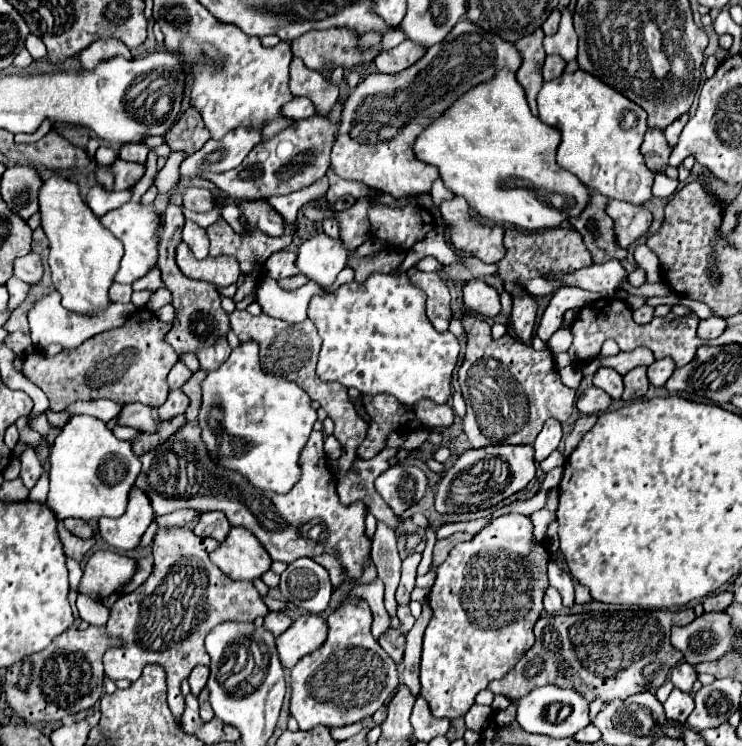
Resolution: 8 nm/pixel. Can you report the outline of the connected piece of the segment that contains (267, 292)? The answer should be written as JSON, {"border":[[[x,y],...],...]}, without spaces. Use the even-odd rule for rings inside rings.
{"border":[[[264,277],[256,291],[256,301],[260,303],[260,309],[264,315],[286,323],[300,323],[308,317],[306,315],[308,299],[316,293],[324,293],[324,291],[312,281],[300,289],[284,291],[282,287],[278,287],[274,279]]]}

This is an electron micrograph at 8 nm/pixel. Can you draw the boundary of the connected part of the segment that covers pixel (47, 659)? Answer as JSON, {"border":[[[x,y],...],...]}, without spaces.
{"border":[[[70,627],[58,635],[44,651],[16,661],[4,677],[4,693],[8,705],[26,721],[60,721],[78,711],[90,709],[104,695],[102,657],[108,647],[122,645],[112,639],[106,627],[88,627],[84,631]]]}

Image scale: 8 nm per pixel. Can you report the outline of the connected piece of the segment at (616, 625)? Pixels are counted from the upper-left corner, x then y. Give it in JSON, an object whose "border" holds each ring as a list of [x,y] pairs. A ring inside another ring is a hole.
{"border":[[[682,609],[682,611],[616,611],[616,613],[580,613],[580,615],[548,615],[540,617],[534,625],[534,635],[536,643],[522,655],[522,659],[504,675],[504,679],[492,681],[488,689],[492,693],[500,693],[508,699],[518,699],[520,695],[530,693],[532,689],[540,685],[558,685],[558,687],[568,687],[568,689],[578,689],[586,701],[594,701],[600,697],[602,701],[612,701],[612,699],[626,699],[634,693],[648,691],[650,683],[654,677],[660,679],[660,685],[666,679],[666,673],[682,661],[682,653],[676,651],[670,645],[670,629],[674,625],[688,625],[694,621],[694,611],[692,609]],[[622,655],[634,655],[638,659],[650,657],[652,667],[658,667],[658,671],[622,671]]]}

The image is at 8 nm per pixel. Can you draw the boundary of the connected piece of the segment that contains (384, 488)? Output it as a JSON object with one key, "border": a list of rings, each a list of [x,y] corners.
{"border":[[[396,463],[376,479],[376,491],[400,515],[418,503],[426,491],[426,475],[410,463]]]}

